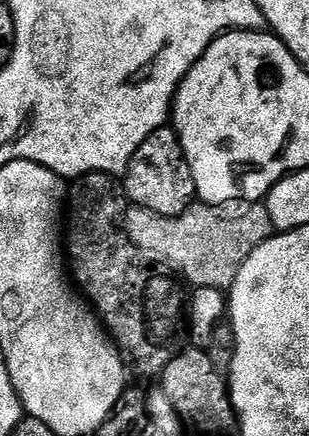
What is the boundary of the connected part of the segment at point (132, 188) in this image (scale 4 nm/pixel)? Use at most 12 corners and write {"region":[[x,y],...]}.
{"region":[[173,128],[144,139],[125,171],[133,204],[179,217],[194,176]]}

